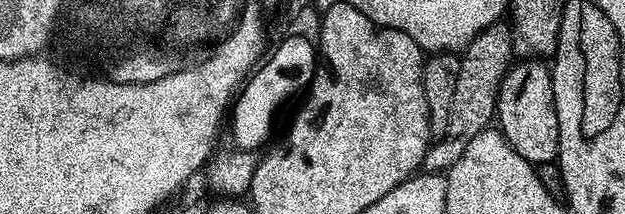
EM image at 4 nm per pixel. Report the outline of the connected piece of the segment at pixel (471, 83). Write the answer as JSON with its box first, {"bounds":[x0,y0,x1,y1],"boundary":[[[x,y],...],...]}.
{"bounds":[422,22,514,173],"boundary":[[[506,22],[489,24],[466,45],[461,53],[460,78],[456,78],[456,98],[452,98],[448,130],[427,147],[426,156],[422,159],[422,168],[425,171],[445,173],[456,162],[456,158],[464,154],[468,142],[472,142],[472,138],[476,138],[476,134],[480,134],[485,128],[491,127],[498,106],[498,91],[506,76],[506,69],[512,63],[510,52],[514,51],[512,29]]]}

